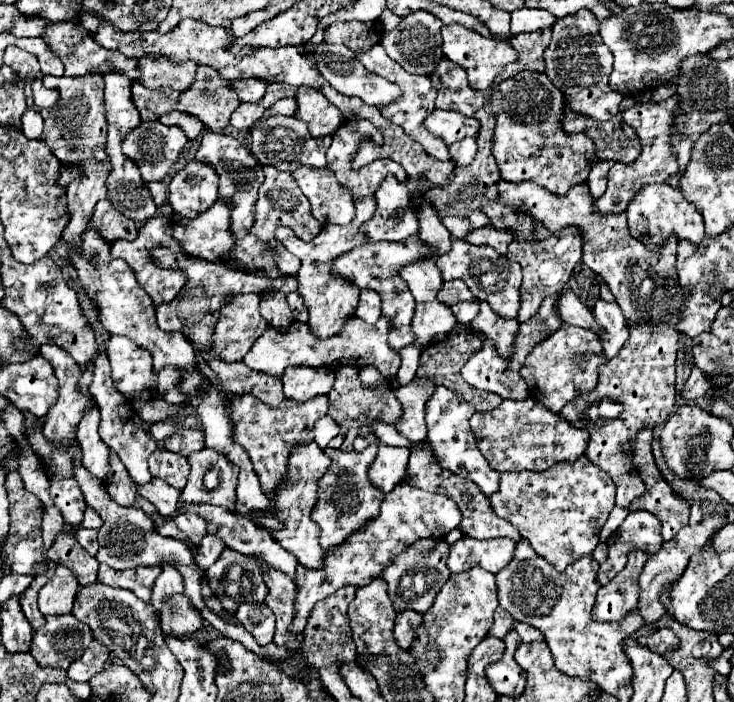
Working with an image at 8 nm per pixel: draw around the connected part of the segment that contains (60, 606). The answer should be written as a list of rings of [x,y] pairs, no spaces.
[[[57,565],[55,575],[39,591],[39,609],[43,615],[71,613],[75,593],[79,589],[77,577],[65,565]]]

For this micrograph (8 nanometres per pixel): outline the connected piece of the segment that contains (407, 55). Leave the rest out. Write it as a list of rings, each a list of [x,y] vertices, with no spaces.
[[[415,11],[415,13],[407,15],[397,29],[393,29],[391,33],[387,33],[381,39],[381,43],[383,43],[385,51],[387,51],[387,55],[393,61],[397,61],[405,71],[417,73],[417,75],[431,75],[435,71],[437,63],[443,57],[441,35],[439,35],[441,27],[443,27],[443,23],[435,15],[431,15],[427,11]]]

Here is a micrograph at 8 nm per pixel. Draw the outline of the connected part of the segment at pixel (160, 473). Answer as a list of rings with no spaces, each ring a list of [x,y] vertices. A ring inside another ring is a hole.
[[[159,447],[149,457],[149,471],[153,477],[163,479],[177,489],[183,489],[187,483],[189,463],[187,463],[187,457],[177,455],[173,451],[165,451],[163,447]]]

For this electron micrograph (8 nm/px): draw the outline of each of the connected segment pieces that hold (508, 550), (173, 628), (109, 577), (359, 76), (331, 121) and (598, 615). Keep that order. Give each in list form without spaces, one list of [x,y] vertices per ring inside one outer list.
[[[461,537],[451,545],[447,567],[451,573],[463,573],[473,567],[481,567],[491,573],[499,573],[513,559],[515,541],[513,539],[469,539]]]
[[[175,595],[161,609],[161,629],[165,635],[191,635],[203,627],[201,613],[185,595]]]
[[[109,567],[109,571],[99,571],[99,581],[109,587],[125,587],[147,603],[151,599],[153,581],[159,573],[161,567],[135,567],[129,571],[115,571]]]
[[[319,43],[313,47],[311,53],[305,53],[307,59],[313,63],[313,67],[317,67],[317,71],[329,81],[329,85],[333,89],[337,89],[343,95],[355,95],[361,97],[367,105],[387,105],[393,99],[397,99],[401,95],[401,89],[393,83],[389,83],[387,79],[365,71],[365,67],[357,61],[357,57],[353,55],[351,49],[347,49],[345,45],[329,45],[329,43]]]
[[[299,87],[295,99],[297,99],[295,117],[305,121],[313,137],[333,135],[337,127],[345,123],[345,117],[341,117],[341,109],[329,103],[329,99],[325,99],[325,95],[317,89]]]
[[[633,551],[629,553],[629,561],[625,565],[625,569],[621,573],[617,573],[609,585],[601,587],[597,593],[597,601],[593,607],[593,619],[597,621],[621,621],[625,615],[629,615],[631,611],[637,609],[637,599],[639,599],[639,585],[637,579],[641,575],[641,567],[645,565],[647,557],[643,551]]]

